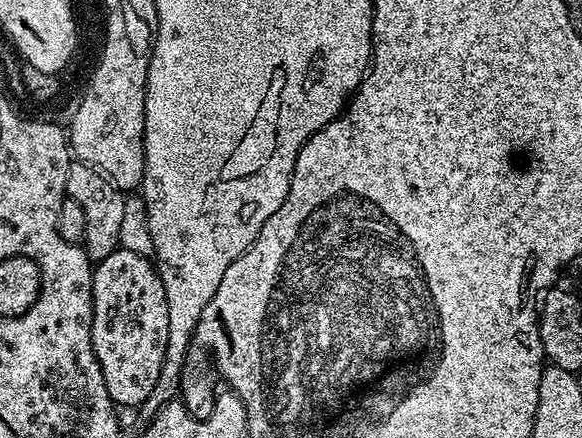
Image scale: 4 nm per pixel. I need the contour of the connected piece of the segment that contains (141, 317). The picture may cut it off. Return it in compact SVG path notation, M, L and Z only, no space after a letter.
M119 249L113 251L108 257L97 260L92 281L92 349L96 353L96 361L100 361L100 373L104 373L104 389L108 389L108 397L112 397L115 405L122 409L125 407L137 409L144 401L148 400L152 389L155 388L156 381L159 380L160 367L164 362L164 357L170 351L170 333L168 297L164 297L164 285L158 276L157 266L147 256Z

